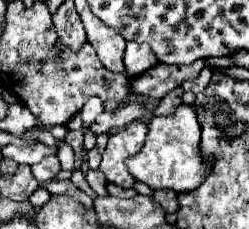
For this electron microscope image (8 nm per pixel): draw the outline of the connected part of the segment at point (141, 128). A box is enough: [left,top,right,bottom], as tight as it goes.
[101,122,147,188]

